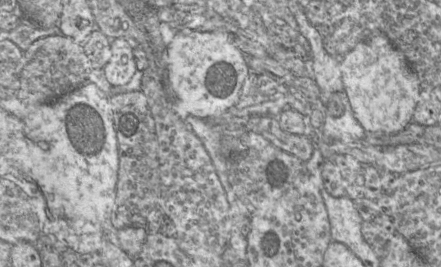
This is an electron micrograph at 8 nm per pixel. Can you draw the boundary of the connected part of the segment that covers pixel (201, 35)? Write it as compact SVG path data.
M181 30L167 46L167 70L165 71L165 93L169 99L169 89L178 106L186 113L200 119L216 118L233 109L250 73L247 57L231 42L224 31Z

